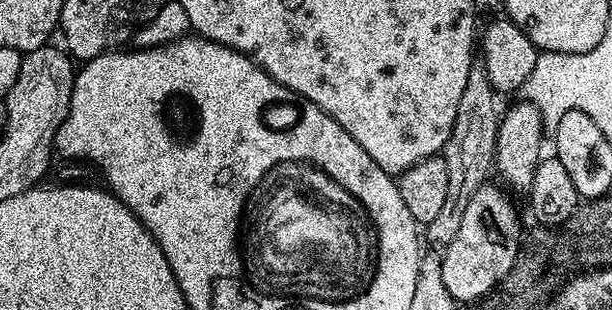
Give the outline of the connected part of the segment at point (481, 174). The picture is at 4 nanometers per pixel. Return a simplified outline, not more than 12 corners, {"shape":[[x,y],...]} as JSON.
{"shape":[[471,67],[444,155],[448,198],[424,236],[456,238],[494,168],[500,94]]}

